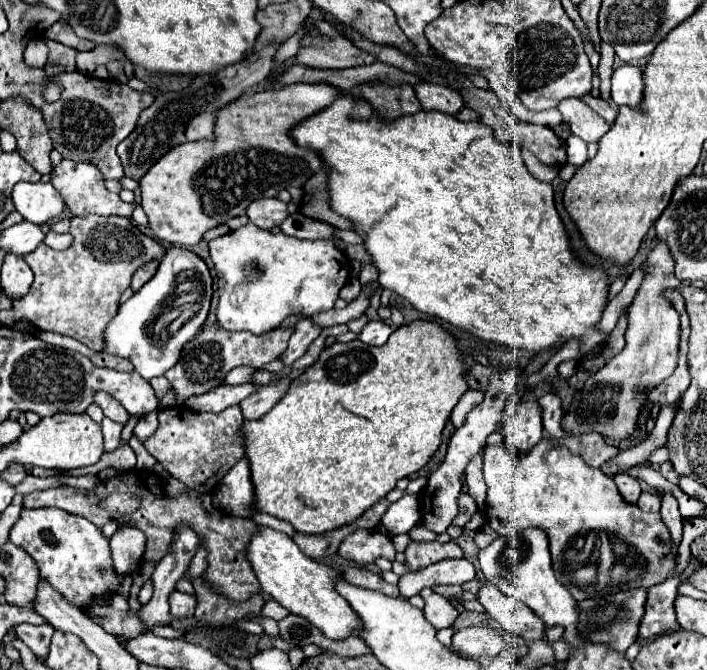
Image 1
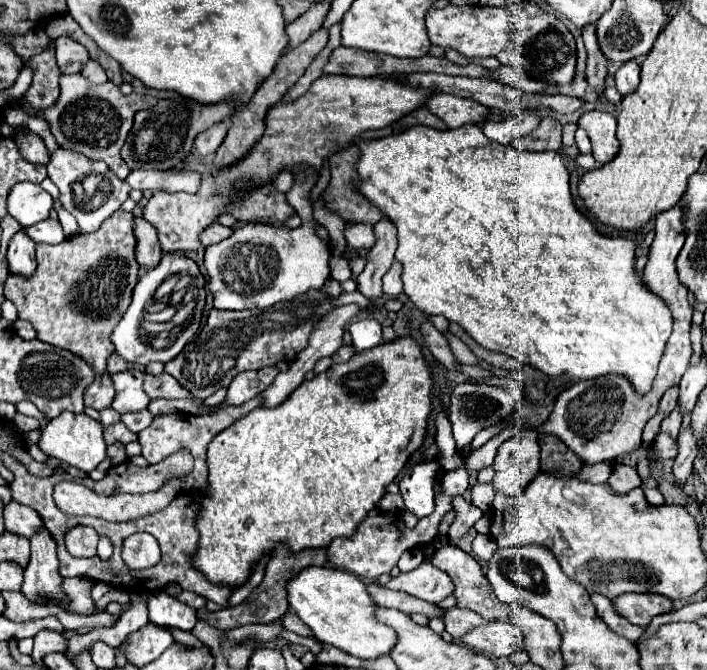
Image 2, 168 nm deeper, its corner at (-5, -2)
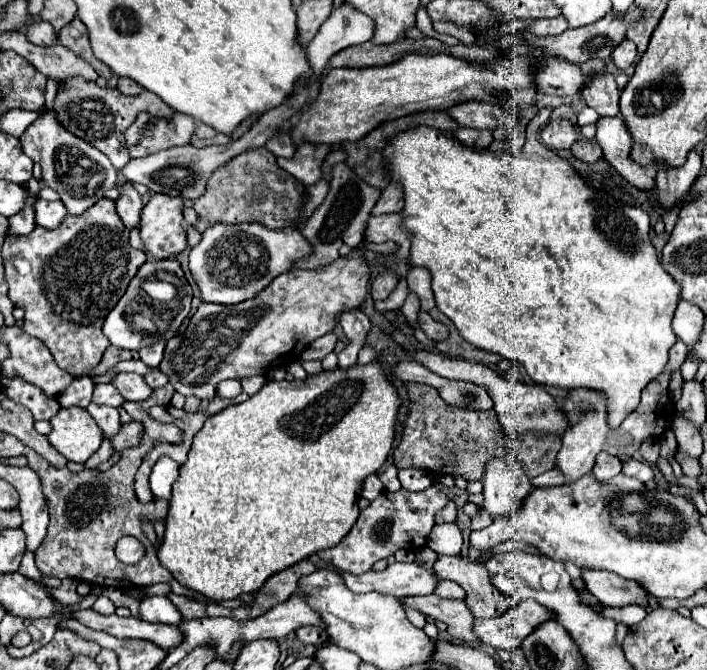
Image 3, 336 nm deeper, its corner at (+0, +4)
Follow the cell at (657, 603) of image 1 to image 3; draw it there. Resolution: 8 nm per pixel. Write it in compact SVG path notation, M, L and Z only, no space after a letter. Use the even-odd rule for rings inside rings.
M583 571L583 581L589 593L593 593L605 607L627 607L627 605L641 605L647 607L649 593L641 589L635 581L617 577L609 571Z

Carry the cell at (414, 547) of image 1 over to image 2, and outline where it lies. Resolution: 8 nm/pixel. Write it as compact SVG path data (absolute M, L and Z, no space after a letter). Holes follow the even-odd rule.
M446 545L446 547L438 549L436 555L434 555L434 559L432 559L432 563L434 563L438 569L446 571L446 573L452 577L452 581L454 581L454 585L456 585L454 597L456 597L456 601L458 601L458 607L472 609L472 611L476 611L478 615L482 615L486 621L498 621L498 619L502 619L502 617L506 617L506 615L510 613L510 605L500 603L500 601L496 599L496 595L492 593L492 587L490 587L490 583L488 583L488 577L484 575L484 571L480 571L480 563L478 563L474 557L470 557L468 553L464 553L462 549L458 549L456 545Z

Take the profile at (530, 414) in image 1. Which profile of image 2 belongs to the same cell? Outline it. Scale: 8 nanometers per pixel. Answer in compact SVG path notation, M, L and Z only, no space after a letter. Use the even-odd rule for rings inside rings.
M536 427L522 429L516 437L504 441L498 447L492 469L494 491L500 491L506 497L520 497L540 471L540 445Z

